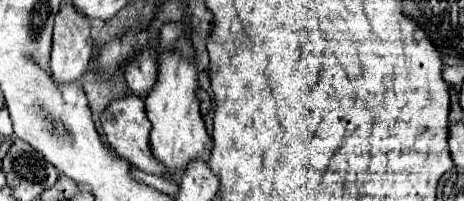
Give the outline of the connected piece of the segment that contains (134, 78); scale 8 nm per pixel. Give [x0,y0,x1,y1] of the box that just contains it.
[124,51,158,97]

